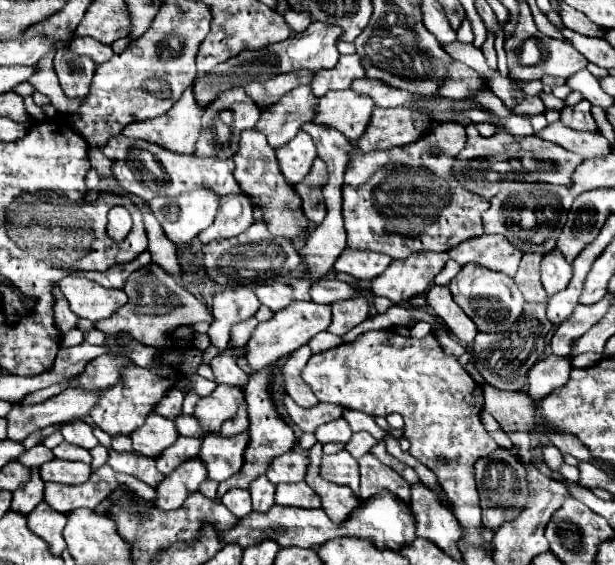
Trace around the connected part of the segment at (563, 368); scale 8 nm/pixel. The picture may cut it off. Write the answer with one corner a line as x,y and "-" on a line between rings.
545,357
533,369
529,369
529,395
535,401
541,401
555,389
563,387
569,381
571,361
565,357

